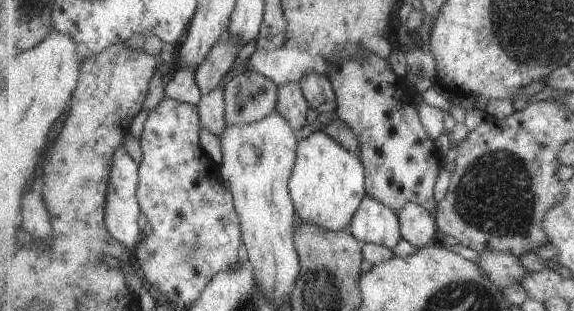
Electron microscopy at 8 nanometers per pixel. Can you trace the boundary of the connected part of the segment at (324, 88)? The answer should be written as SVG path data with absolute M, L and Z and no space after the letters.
M314 71L309 72L299 82L299 85L303 88L309 105L315 108L318 113L332 112L336 114L337 96L328 75Z

